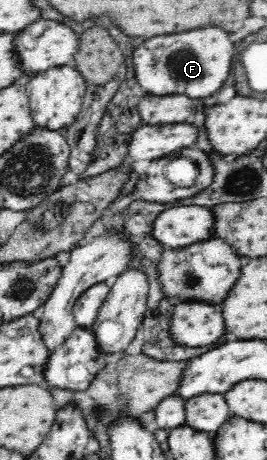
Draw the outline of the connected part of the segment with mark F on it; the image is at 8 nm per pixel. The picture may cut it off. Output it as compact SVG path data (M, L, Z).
M223 27L191 29L173 35L157 35L143 41L135 49L135 75L139 90L153 95L187 95L205 99L218 94L227 77L231 75L231 63L235 57L235 43Z

